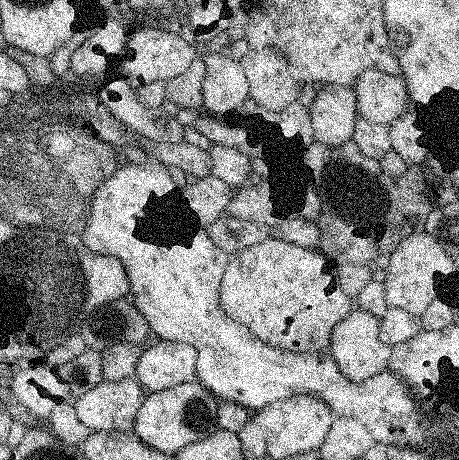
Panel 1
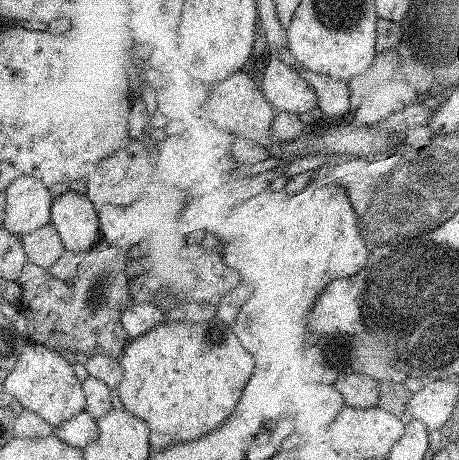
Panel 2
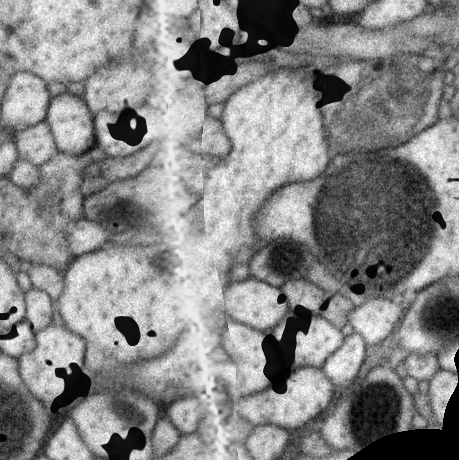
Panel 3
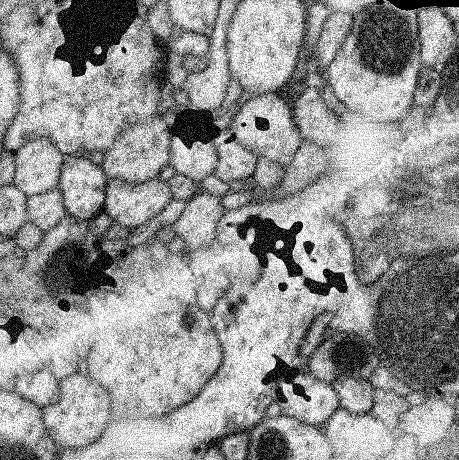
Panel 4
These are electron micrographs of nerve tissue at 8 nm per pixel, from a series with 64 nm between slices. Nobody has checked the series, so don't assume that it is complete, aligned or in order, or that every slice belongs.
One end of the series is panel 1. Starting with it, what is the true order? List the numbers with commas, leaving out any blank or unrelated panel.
1, 4, 2, 3

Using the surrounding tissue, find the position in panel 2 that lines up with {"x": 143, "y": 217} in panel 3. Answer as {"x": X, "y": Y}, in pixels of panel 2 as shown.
{"x": 188, "y": 294}

